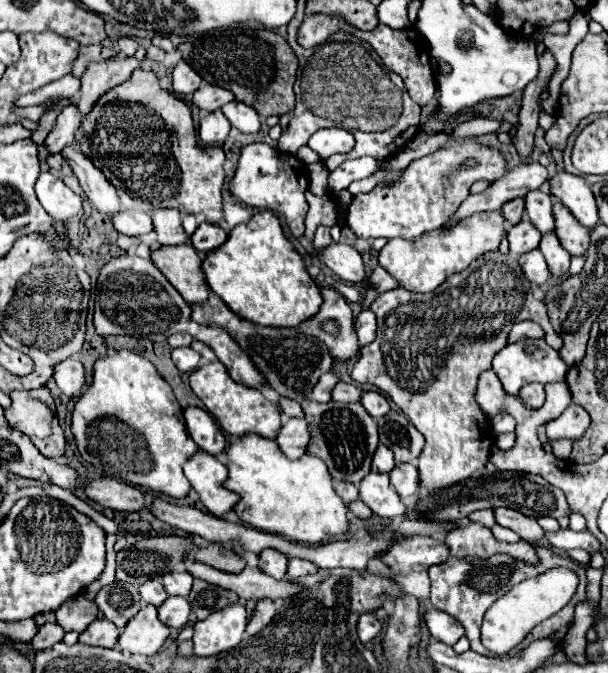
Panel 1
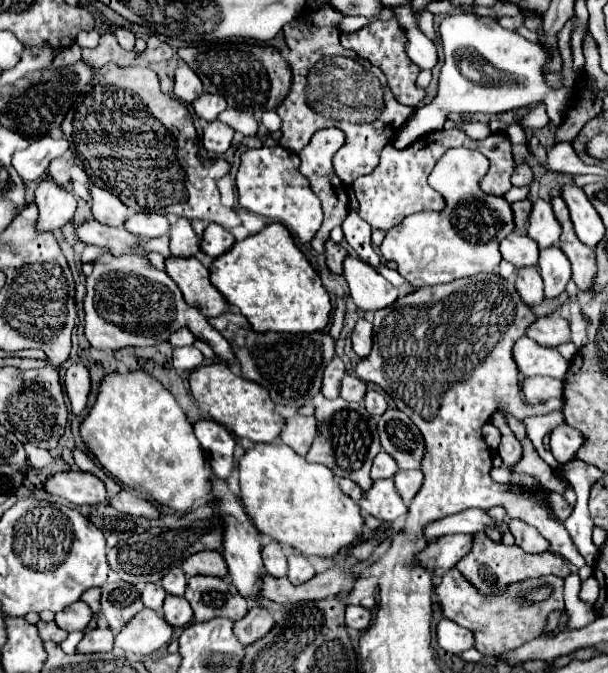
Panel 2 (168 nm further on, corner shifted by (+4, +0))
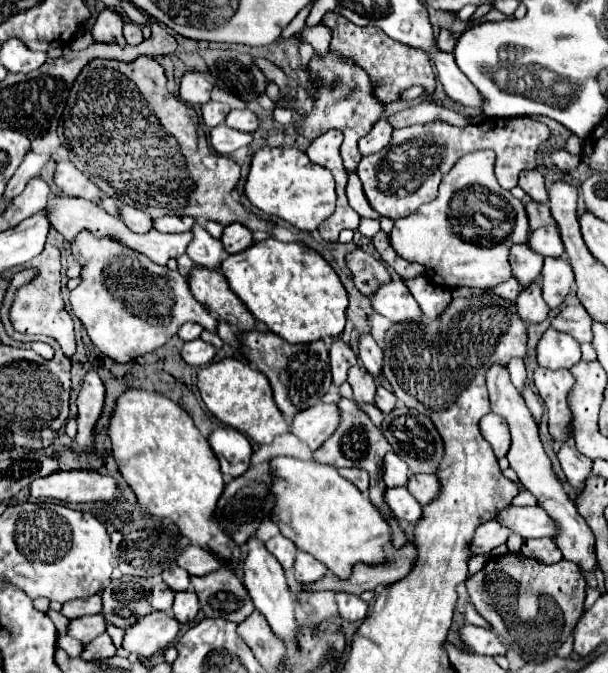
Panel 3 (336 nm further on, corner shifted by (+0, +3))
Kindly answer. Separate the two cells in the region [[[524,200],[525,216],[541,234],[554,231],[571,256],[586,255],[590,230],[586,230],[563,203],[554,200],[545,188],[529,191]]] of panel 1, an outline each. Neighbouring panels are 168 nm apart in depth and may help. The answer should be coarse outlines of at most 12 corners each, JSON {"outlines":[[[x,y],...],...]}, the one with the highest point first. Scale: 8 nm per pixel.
{"outlines":[[[545,188],[529,191],[524,212],[541,234],[554,231],[552,203]],[[559,200],[552,203],[554,233],[571,256],[584,256],[586,230]]]}

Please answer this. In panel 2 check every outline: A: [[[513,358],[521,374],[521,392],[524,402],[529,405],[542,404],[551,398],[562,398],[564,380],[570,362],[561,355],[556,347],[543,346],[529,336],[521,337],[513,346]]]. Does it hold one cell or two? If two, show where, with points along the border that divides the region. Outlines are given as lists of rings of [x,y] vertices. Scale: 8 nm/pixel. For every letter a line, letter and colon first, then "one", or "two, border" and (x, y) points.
A: two, border (522, 377), (543, 375), (563, 380)

